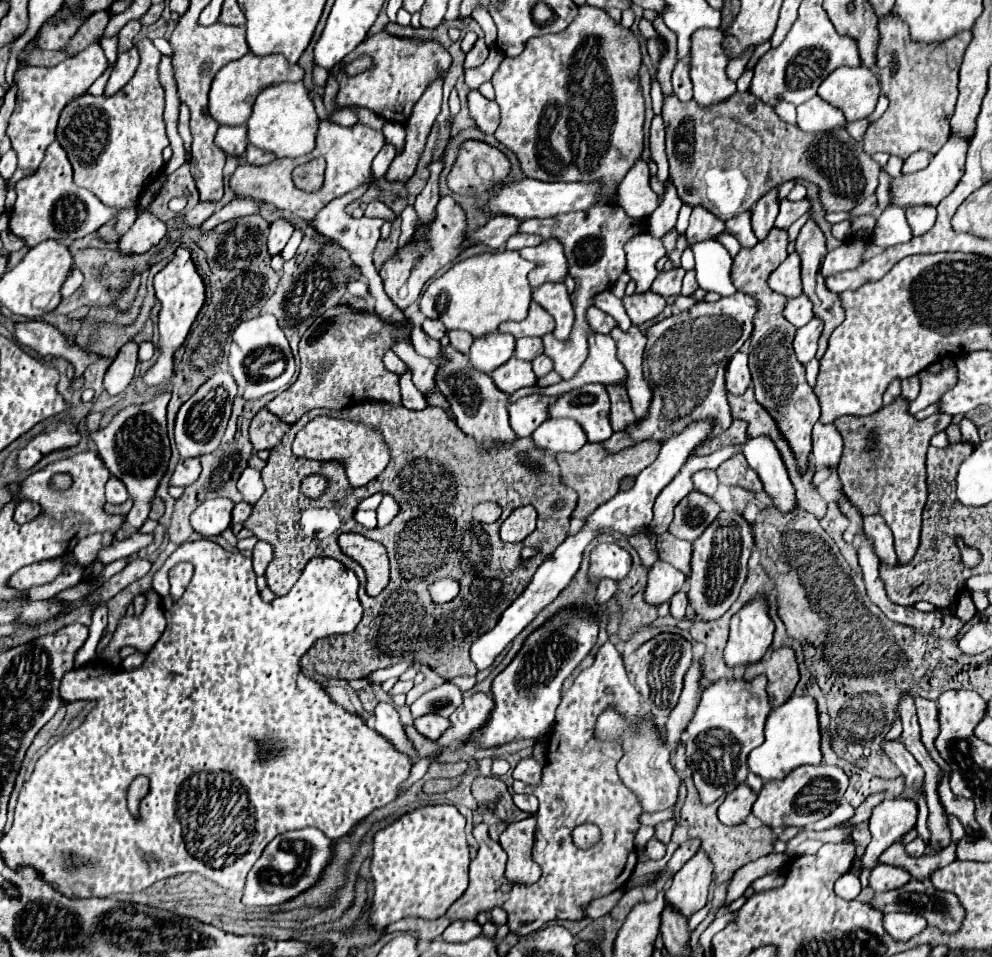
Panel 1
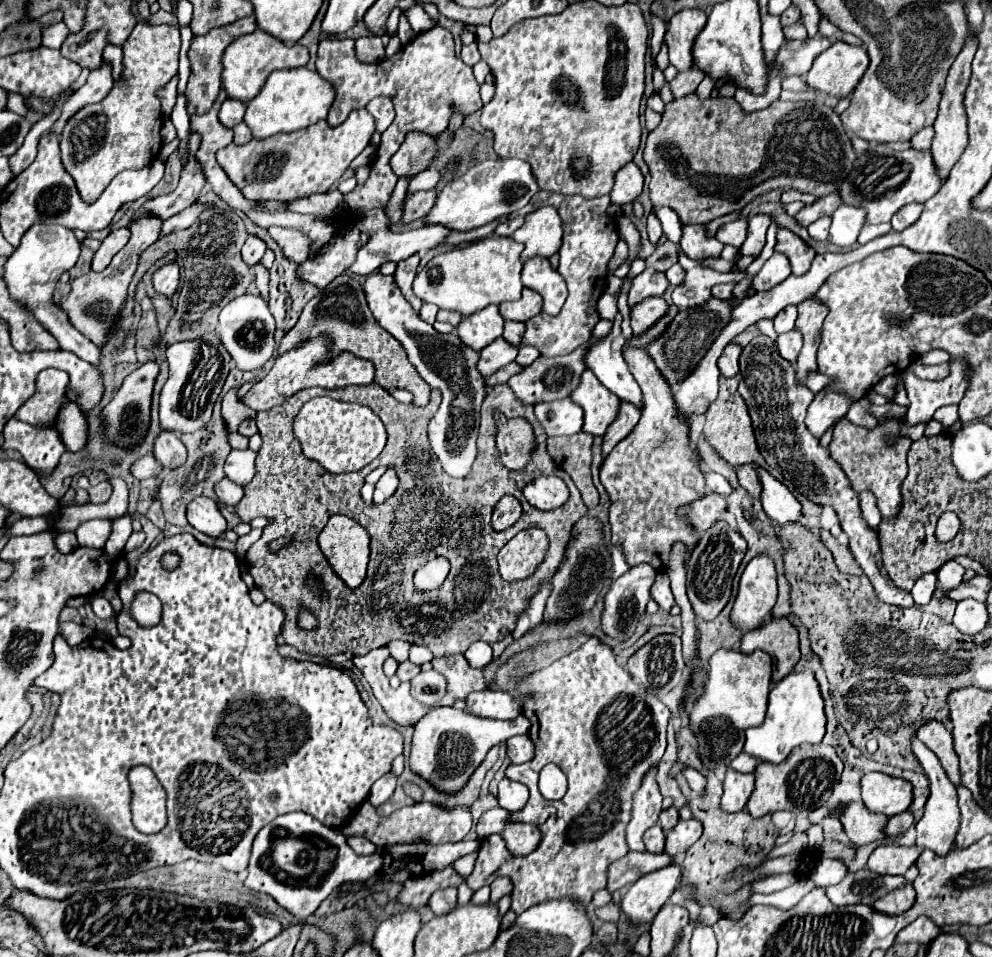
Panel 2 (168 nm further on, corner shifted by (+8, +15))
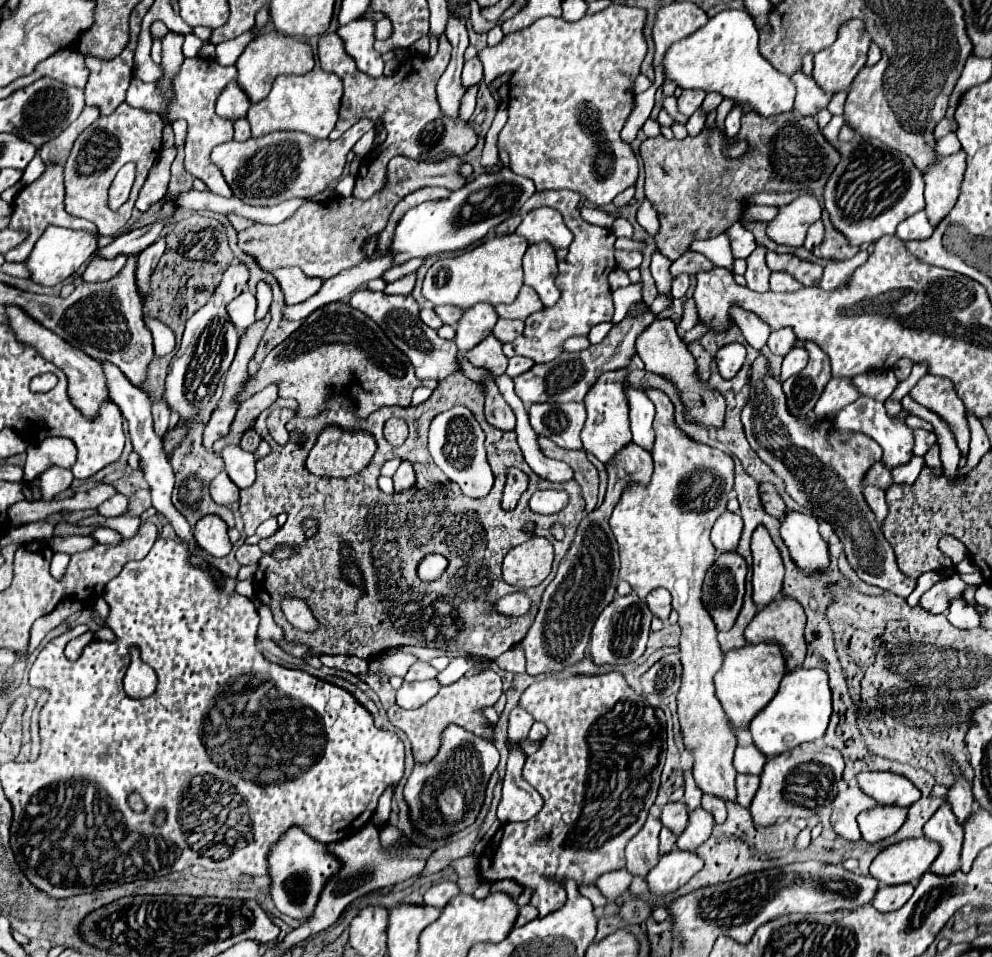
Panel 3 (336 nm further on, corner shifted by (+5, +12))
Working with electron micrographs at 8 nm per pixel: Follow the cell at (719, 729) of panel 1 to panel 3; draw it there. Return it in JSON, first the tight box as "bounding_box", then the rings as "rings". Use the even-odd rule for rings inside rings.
{"bounding_box":[715,644,785,728],"rings":[[[747,644],[743,648],[729,650],[723,658],[721,670],[715,674],[715,692],[729,722],[735,728],[747,728],[761,708],[765,708],[777,694],[785,672],[785,660],[777,644]]]}

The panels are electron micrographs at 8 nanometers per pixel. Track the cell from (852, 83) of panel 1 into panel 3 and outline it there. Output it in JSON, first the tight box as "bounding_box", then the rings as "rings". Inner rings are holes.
{"bounding_box":[813,20,871,94],"rings":[[[857,20],[847,22],[841,30],[839,36],[835,40],[835,44],[831,44],[831,48],[825,48],[821,52],[815,54],[815,68],[813,68],[813,80],[819,84],[819,88],[827,94],[835,94],[841,90],[847,90],[851,86],[851,82],[855,80],[855,76],[859,74],[859,70],[865,66],[867,62],[867,50],[869,50],[871,38],[867,38],[867,32],[863,30],[863,26]]]}

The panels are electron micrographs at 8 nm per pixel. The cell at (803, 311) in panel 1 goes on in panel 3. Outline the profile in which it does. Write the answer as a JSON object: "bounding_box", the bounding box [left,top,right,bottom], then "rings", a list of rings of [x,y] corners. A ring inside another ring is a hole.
{"bounding_box":[767,326,795,356],"rings":[[[789,326],[779,328],[777,332],[771,332],[771,336],[767,340],[767,346],[771,348],[771,352],[779,354],[779,356],[785,356],[787,350],[793,348],[793,344],[795,344],[795,332]]]}

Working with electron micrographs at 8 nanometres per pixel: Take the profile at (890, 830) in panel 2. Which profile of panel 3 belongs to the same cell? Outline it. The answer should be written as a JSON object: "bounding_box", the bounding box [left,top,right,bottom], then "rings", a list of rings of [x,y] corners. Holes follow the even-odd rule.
{"bounding_box":[857,806,907,842],"rings":[[[875,806],[871,812],[863,812],[857,818],[863,840],[867,842],[879,842],[895,834],[905,820],[907,808],[879,808],[879,806]]]}

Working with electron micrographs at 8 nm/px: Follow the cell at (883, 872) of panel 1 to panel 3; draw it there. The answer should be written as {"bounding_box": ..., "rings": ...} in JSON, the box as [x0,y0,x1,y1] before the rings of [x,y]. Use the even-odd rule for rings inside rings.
{"bounding_box":[871,838,939,884],"rings":[[[909,838],[885,846],[871,864],[871,876],[883,884],[915,882],[929,870],[939,846],[925,838]]]}

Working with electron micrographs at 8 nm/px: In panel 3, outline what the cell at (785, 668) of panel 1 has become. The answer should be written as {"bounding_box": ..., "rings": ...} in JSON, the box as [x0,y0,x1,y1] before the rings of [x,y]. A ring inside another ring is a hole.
{"bounding_box":[745,598,807,672],"rings":[[[777,598],[775,602],[771,602],[769,606],[765,606],[757,612],[757,616],[751,620],[751,624],[745,630],[745,638],[749,644],[759,644],[759,642],[779,644],[783,658],[785,658],[785,666],[791,672],[797,666],[801,666],[805,660],[807,644],[803,638],[803,630],[805,630],[805,612],[803,612],[801,604],[793,598]]]}

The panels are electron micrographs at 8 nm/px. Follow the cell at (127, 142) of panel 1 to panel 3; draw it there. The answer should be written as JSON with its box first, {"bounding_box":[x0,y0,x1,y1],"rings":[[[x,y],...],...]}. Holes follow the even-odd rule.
{"bounding_box":[65,102,163,236],"rings":[[[123,102],[111,116],[101,116],[89,128],[85,128],[77,136],[71,148],[71,154],[65,162],[65,208],[67,212],[71,216],[95,222],[99,228],[99,234],[105,234],[105,236],[117,234],[123,229],[131,218],[137,194],[143,188],[155,158],[159,156],[161,132],[163,132],[163,122],[159,120],[157,112],[133,108],[127,102]],[[127,162],[135,162],[137,166],[135,184],[133,184],[129,200],[117,212],[111,212],[107,208],[107,190],[115,174],[119,172],[119,168],[125,166]]]}

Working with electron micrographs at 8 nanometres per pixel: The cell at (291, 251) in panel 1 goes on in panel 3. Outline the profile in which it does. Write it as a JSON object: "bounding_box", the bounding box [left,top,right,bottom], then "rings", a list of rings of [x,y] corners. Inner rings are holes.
{"bounding_box":[255,281,272,320],"rings":[[[263,281],[259,282],[255,296],[257,298],[256,318],[260,320],[269,310],[272,301],[272,289],[270,285]]]}

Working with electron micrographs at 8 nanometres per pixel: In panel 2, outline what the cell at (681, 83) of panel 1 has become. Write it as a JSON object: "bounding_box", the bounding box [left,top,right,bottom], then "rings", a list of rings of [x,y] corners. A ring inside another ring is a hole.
{"bounding_box":[670,69,704,97],"rings":[[[688,69],[688,71],[678,73],[678,75],[676,75],[676,79],[674,79],[674,81],[670,81],[672,95],[674,95],[674,97],[686,97],[688,93],[694,93],[702,79],[704,79],[704,77],[702,77],[702,73],[698,73],[696,69]]]}

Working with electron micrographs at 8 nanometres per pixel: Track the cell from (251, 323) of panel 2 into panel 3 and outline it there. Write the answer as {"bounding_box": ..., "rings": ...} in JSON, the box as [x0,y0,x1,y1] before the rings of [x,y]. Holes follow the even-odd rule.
{"bounding_box":[227,292,257,334],"rings":[[[241,292],[233,302],[227,306],[229,318],[235,324],[239,334],[245,334],[245,330],[255,324],[255,312],[257,312],[257,298],[249,292]]]}

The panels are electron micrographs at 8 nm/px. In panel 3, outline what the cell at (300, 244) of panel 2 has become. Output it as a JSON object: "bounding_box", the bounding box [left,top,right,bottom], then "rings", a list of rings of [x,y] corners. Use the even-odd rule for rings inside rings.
{"bounding_box":[239,156,465,280],"rings":[[[447,156],[439,162],[419,162],[411,158],[393,158],[387,170],[387,186],[379,194],[367,201],[361,201],[353,196],[347,198],[331,198],[329,202],[321,204],[305,204],[301,206],[291,218],[287,218],[281,224],[267,226],[267,224],[255,224],[245,232],[239,232],[239,246],[255,256],[259,264],[265,270],[277,270],[277,268],[289,268],[297,266],[307,276],[319,276],[323,280],[339,274],[341,270],[347,270],[359,260],[365,258],[361,252],[361,246],[367,242],[369,236],[375,232],[381,232],[387,226],[387,220],[393,212],[393,208],[403,200],[407,194],[425,188],[425,186],[445,186],[449,190],[461,188],[465,180],[457,174],[457,168],[461,164],[461,158]]]}

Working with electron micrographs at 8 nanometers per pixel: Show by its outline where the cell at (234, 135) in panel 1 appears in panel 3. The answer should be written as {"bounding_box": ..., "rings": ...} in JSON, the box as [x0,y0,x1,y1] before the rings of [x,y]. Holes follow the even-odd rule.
{"bounding_box":[217,82,251,120],"rings":[[[231,82],[219,96],[217,114],[227,120],[237,120],[237,118],[247,116],[249,106],[251,106],[251,102],[249,102],[247,94],[237,86],[237,82]]]}

